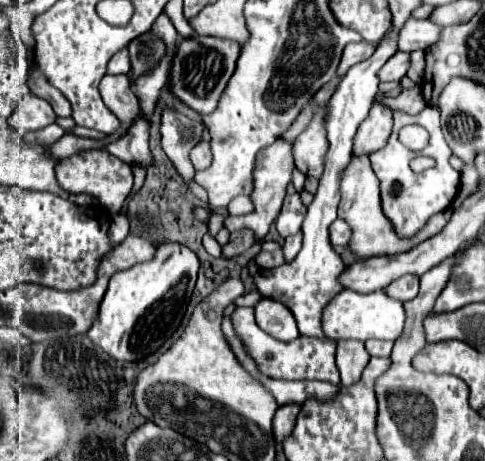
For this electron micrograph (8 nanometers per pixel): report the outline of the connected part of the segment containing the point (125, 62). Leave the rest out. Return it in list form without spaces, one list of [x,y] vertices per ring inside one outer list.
[[[120,50],[114,54],[106,66],[106,74],[128,74],[130,72],[130,60],[128,60],[128,50]]]

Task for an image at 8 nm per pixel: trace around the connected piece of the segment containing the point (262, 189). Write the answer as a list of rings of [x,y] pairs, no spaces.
[[[278,138],[272,146],[268,146],[266,150],[258,152],[256,158],[256,166],[254,166],[254,190],[250,194],[250,200],[254,204],[254,210],[246,216],[228,216],[226,218],[226,226],[228,230],[250,229],[254,230],[254,238],[262,240],[268,234],[270,224],[276,220],[282,200],[286,196],[286,184],[292,180],[292,168],[294,168],[294,158],[292,158],[292,144],[284,142],[282,138]]]

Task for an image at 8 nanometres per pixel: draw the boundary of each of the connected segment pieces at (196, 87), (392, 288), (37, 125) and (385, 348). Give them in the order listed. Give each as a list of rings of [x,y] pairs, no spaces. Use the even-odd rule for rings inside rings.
[[[194,36],[182,40],[178,54],[172,64],[172,92],[200,114],[210,114],[220,100],[230,76],[234,74],[236,60],[240,56],[240,44],[214,38],[214,36]]]
[[[406,274],[406,276],[400,276],[400,278],[396,278],[394,282],[390,282],[390,286],[386,286],[384,288],[384,292],[390,296],[390,298],[394,298],[394,300],[400,300],[400,302],[406,302],[406,300],[412,300],[412,298],[416,298],[416,294],[418,294],[418,276],[414,276],[414,274]]]
[[[28,94],[28,98],[22,104],[22,130],[42,130],[48,124],[56,120],[56,114],[50,110],[50,104],[46,100],[40,100],[38,96]]]
[[[368,340],[366,350],[370,356],[390,356],[392,344],[386,340]]]

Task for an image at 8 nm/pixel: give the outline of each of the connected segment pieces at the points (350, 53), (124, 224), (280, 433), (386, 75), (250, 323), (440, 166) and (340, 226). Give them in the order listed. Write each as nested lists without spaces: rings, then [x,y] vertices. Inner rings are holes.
[[[352,42],[344,48],[342,52],[342,60],[338,64],[338,78],[342,78],[354,64],[370,58],[376,50],[376,44],[370,44],[370,42]]]
[[[116,214],[114,216],[114,224],[112,224],[112,232],[110,232],[114,242],[122,242],[128,236],[128,228],[130,228],[128,218],[124,214]]]
[[[280,406],[280,408],[276,410],[274,422],[272,422],[276,442],[282,442],[286,436],[292,434],[298,412],[300,412],[300,406]]]
[[[398,52],[394,54],[378,72],[378,80],[380,82],[392,82],[392,80],[400,80],[408,70],[408,54],[406,52]]]
[[[236,308],[232,314],[232,326],[236,336],[242,340],[246,354],[256,362],[258,370],[270,378],[278,380],[322,380],[330,384],[340,384],[340,374],[334,362],[336,342],[318,338],[296,338],[292,342],[280,342],[258,328],[252,308]]]
[[[426,106],[420,114],[410,116],[406,112],[394,110],[394,130],[390,136],[390,142],[386,144],[384,150],[378,150],[374,154],[370,154],[370,162],[372,168],[376,172],[376,176],[380,178],[380,188],[382,188],[382,208],[384,214],[390,218],[390,222],[396,226],[396,232],[400,238],[410,238],[414,236],[424,222],[428,222],[430,216],[450,208],[458,188],[460,188],[460,174],[450,166],[450,156],[452,150],[446,144],[444,136],[442,136],[442,128],[440,128],[440,114],[438,108],[434,106]],[[406,124],[420,124],[430,132],[430,144],[422,150],[422,152],[414,152],[410,148],[406,148],[400,140],[398,140],[398,130]],[[416,156],[432,156],[436,158],[436,166],[424,172],[412,172],[410,168],[410,160]]]
[[[340,218],[334,220],[332,226],[330,226],[330,242],[332,242],[332,246],[346,246],[348,238],[350,238],[348,224],[342,222]]]

